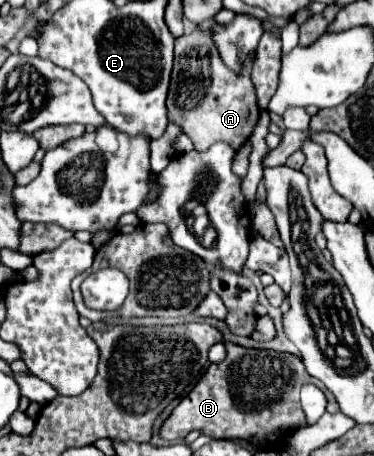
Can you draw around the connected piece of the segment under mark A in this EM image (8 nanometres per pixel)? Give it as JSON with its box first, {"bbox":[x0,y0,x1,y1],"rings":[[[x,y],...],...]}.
{"bbox":[166,30,260,150],"rings":[[[194,30],[188,36],[176,38],[174,68],[166,98],[168,122],[176,124],[194,142],[196,150],[206,150],[216,142],[228,142],[234,150],[238,150],[250,138],[260,118],[250,70],[252,58],[244,64],[240,74],[230,72],[218,56],[218,50],[210,38],[210,30]]]}

